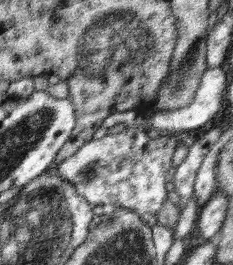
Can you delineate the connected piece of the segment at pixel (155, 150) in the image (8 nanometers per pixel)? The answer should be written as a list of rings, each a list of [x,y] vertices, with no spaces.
[[[126,127],[120,133],[106,134],[100,139],[90,139],[76,153],[57,165],[58,175],[68,179],[78,194],[89,203],[102,206],[119,205],[140,212],[142,220],[153,226],[165,205],[166,171],[173,167],[173,155],[178,146],[174,136],[149,137],[138,128]]]

